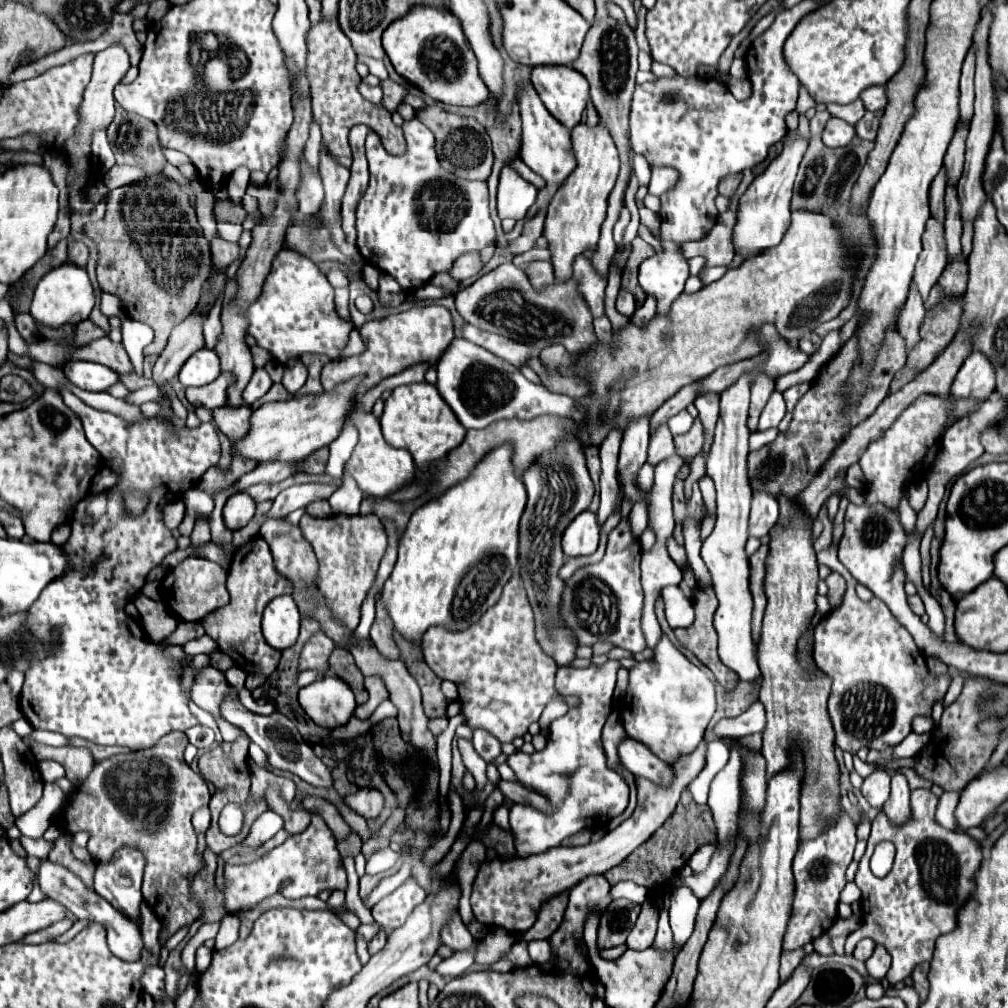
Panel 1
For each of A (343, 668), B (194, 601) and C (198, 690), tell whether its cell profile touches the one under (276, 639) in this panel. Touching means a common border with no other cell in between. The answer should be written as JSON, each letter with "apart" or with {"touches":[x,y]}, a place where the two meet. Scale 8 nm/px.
{"A":"apart","B":"apart","C":"apart"}

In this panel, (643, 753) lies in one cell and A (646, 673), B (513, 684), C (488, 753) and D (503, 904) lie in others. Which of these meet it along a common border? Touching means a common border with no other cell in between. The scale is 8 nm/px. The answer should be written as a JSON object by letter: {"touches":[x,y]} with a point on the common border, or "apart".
{"A":{"touches":[649,749]},"B":"apart","C":"apart","D":{"touches":[655,783]}}

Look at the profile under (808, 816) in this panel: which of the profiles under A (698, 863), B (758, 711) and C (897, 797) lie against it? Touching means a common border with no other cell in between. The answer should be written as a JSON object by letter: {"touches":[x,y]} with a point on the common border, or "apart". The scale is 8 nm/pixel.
{"A":"apart","B":{"touches":[765,713]},"C":"apart"}

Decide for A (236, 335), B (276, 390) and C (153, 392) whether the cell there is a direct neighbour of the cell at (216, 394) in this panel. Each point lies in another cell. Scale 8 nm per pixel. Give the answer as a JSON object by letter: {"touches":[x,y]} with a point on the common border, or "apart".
{"A":{"touches":[230,385]},"B":"apart","C":"apart"}

